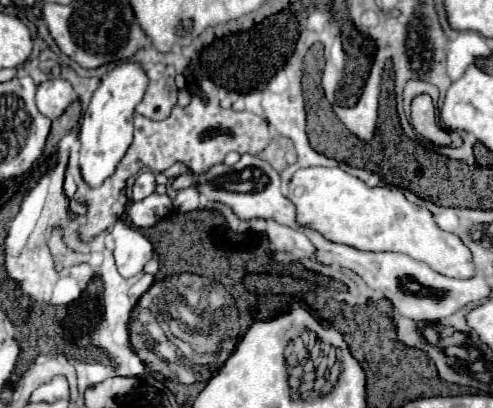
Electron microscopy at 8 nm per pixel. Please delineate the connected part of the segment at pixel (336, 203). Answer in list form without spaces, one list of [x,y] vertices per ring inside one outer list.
[[[307,167],[293,173],[287,185],[287,197],[297,207],[297,223],[321,233],[327,241],[345,243],[361,251],[403,253],[427,263],[445,277],[473,277],[471,251],[457,235],[441,231],[425,207],[409,203],[397,188],[383,184],[375,173],[367,181],[361,181],[339,167]]]

